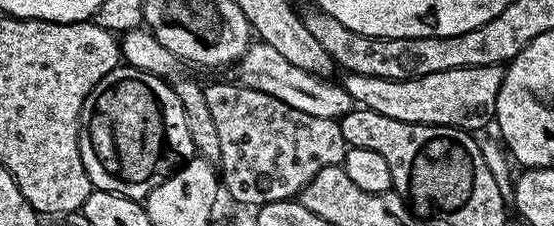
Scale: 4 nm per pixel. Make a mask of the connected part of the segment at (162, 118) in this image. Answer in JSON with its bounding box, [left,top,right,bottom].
[79,64,195,200]

